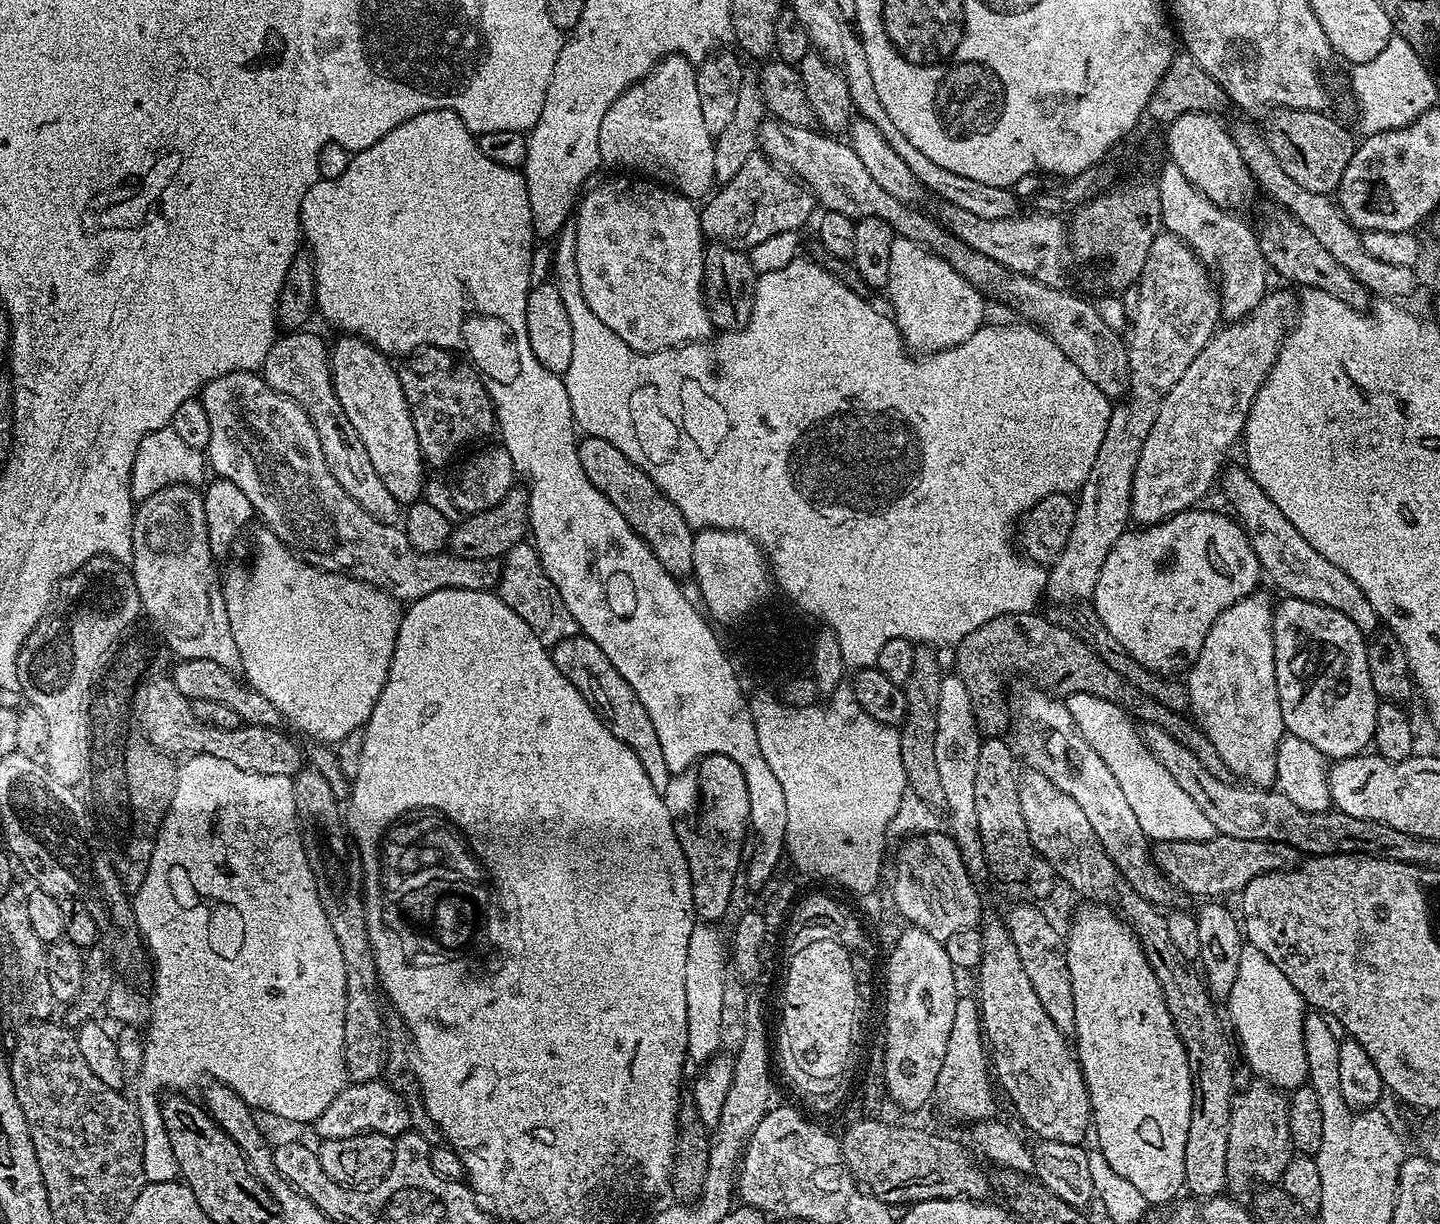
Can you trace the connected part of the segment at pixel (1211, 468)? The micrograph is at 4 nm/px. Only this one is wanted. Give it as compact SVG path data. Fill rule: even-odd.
M1269 291L1251 313L1225 323L1208 339L1206 346L1198 350L1198 358L1190 362L1186 374L1182 374L1182 378L1174 382L1170 394L1166 394L1160 404L1158 418L1146 438L1146 446L1140 452L1132 479L1131 519L1137 525L1158 524L1169 516L1199 505L1203 501L1200 499L1211 490L1212 483L1215 480L1217 483L1225 463L1224 451L1235 440L1239 441L1243 437L1248 415L1254 406L1254 398L1274 366L1276 356L1280 352L1280 344L1293 327L1297 316L1297 293Z

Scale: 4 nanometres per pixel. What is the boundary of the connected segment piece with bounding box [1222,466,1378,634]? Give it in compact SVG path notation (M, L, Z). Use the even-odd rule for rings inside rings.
M1225 467L1222 472L1222 484L1224 480L1224 496L1228 504L1233 508L1235 519L1238 521L1248 540L1252 543L1254 554L1260 563L1260 571L1265 577L1268 576L1284 591L1285 597L1293 596L1306 602L1314 602L1326 606L1330 610L1338 610L1338 614L1346 614L1354 626L1365 634L1377 631L1378 617L1374 606L1370 606L1370 598L1362 594L1358 582L1350 578L1343 570L1338 570L1334 562L1322 558L1298 530L1294 530L1294 522L1270 502L1270 498L1258 482L1254 482L1252 473L1247 467L1240 468ZM1236 511L1236 512L1235 512ZM1377 624L1377 625L1376 625Z

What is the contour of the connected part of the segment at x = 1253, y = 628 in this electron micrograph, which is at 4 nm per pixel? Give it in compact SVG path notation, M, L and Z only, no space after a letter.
M1257 590L1251 596L1234 602L1234 606L1222 610L1214 626L1210 626L1198 658L1186 672L1190 712L1199 729L1214 744L1233 777L1266 789L1271 789L1276 783L1276 747L1286 735L1274 666L1273 611L1274 600L1264 590Z

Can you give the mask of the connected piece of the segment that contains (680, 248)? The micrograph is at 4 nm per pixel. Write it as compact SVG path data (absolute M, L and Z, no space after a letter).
M616 176L601 184L593 183L575 209L576 261L582 298L586 298L598 319L606 322L636 352L661 352L682 344L707 341L714 329L704 305L706 237L700 229L697 205L671 188L647 178L640 179Z

